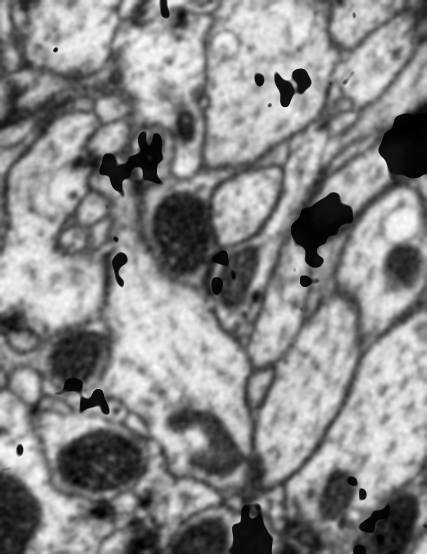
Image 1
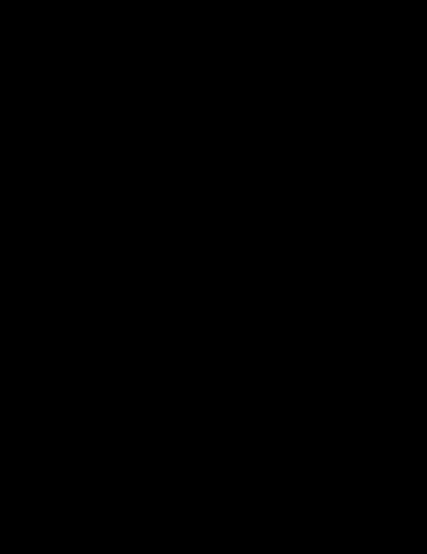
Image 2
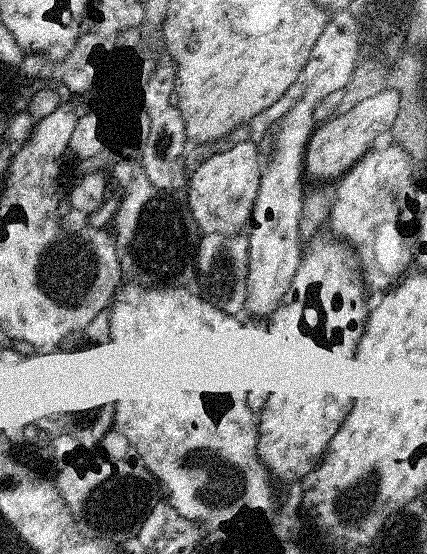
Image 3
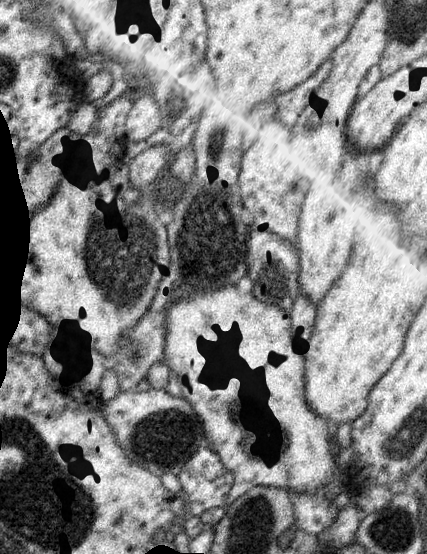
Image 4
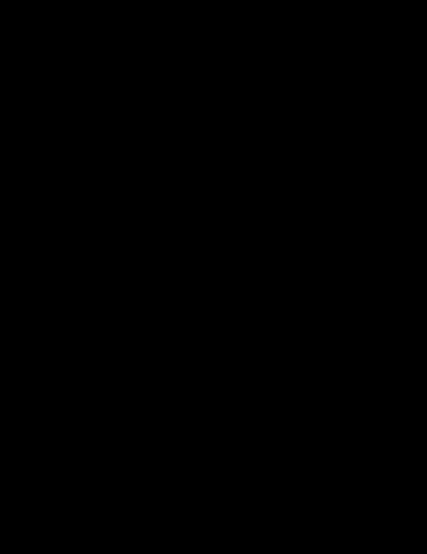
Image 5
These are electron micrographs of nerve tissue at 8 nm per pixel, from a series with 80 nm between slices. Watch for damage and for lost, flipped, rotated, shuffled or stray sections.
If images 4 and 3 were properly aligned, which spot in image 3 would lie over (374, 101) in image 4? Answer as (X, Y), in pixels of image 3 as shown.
(338, 123)

